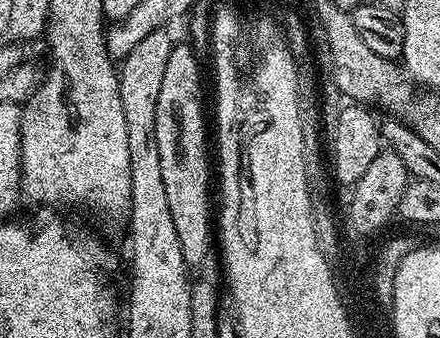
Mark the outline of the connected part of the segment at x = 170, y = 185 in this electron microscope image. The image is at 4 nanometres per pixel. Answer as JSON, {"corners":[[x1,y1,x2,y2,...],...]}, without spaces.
{"corners":[[175,43,173,50,168,54,168,63,164,69,164,78,160,85,160,95,156,101,156,130,154,137,156,138,156,150,160,150,160,174,164,177,164,194,168,196,168,210,172,212,172,223,176,226,176,238,180,240,180,254,184,256,184,262,187,266,194,264,202,264,206,260,206,255,210,252,210,228,212,232,212,216,210,220,210,164,206,161,206,112,208,116,208,108,202,105,202,68,200,59,191,48,189,43]]}

